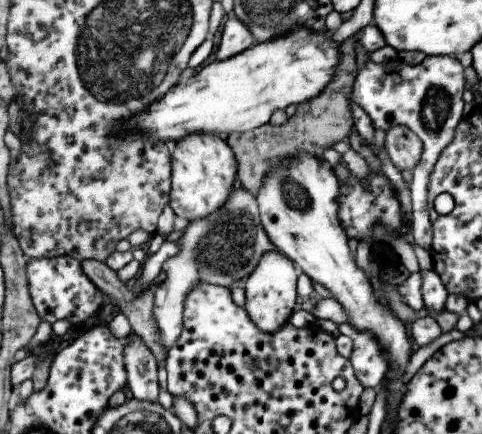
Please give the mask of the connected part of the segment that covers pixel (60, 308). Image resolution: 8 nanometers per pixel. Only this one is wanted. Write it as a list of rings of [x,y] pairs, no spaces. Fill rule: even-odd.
[[[62,256],[58,258],[29,259],[26,265],[28,273],[28,285],[31,301],[40,317],[41,321],[47,321],[54,324],[60,319],[68,319],[75,328],[78,324],[84,323],[92,315],[97,316],[102,309],[102,293],[94,283],[88,279],[82,270],[82,263],[74,257]]]

